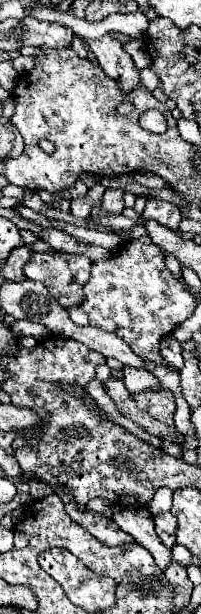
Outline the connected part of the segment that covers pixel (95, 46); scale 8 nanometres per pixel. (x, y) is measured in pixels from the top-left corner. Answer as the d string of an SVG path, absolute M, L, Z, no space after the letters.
M96 39L88 41L92 53L96 55L102 71L120 85L122 93L132 93L140 85L140 71L136 69L132 57L124 51L118 39Z

